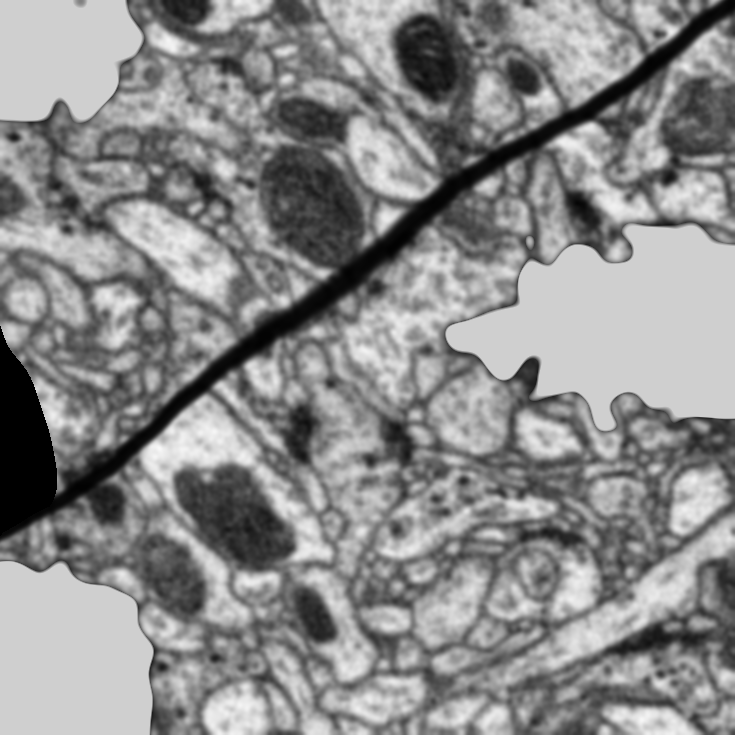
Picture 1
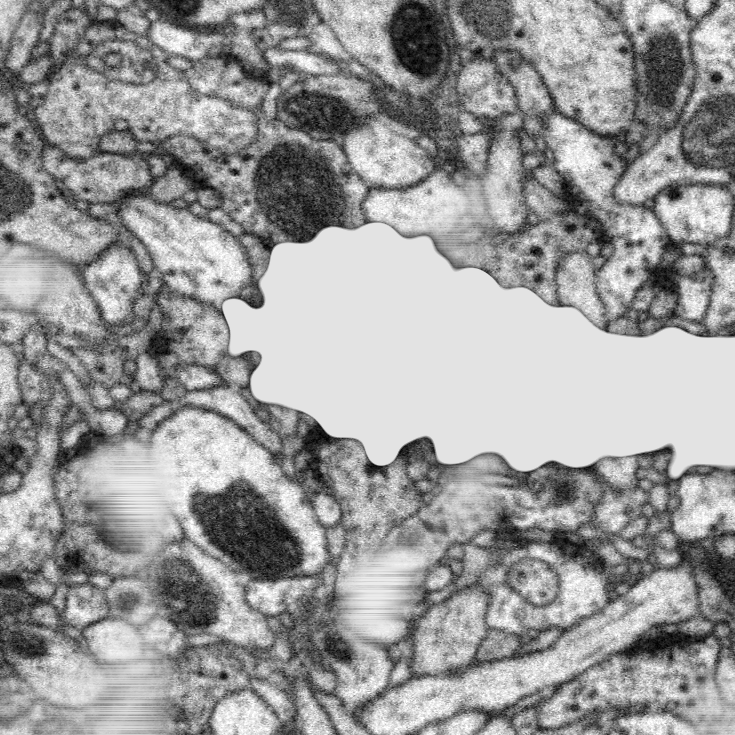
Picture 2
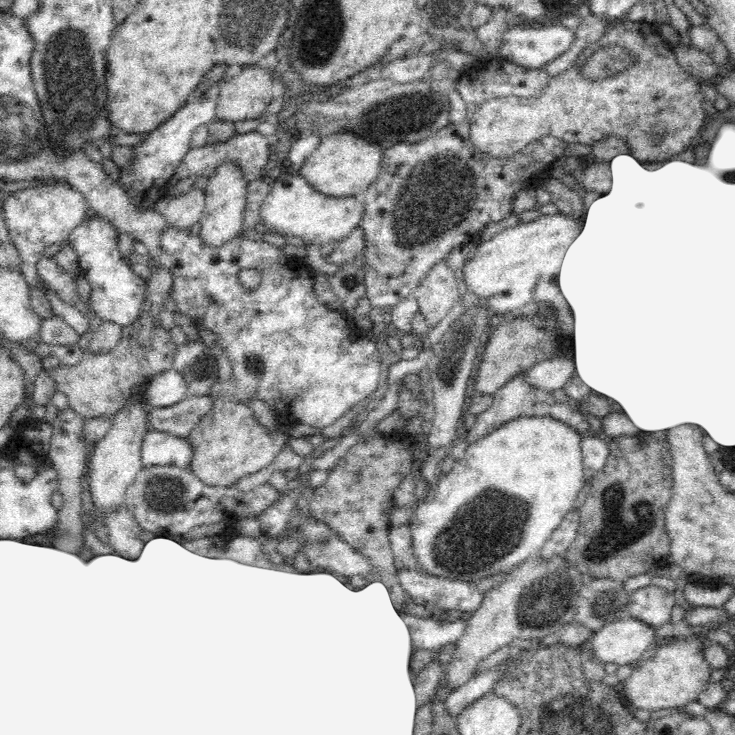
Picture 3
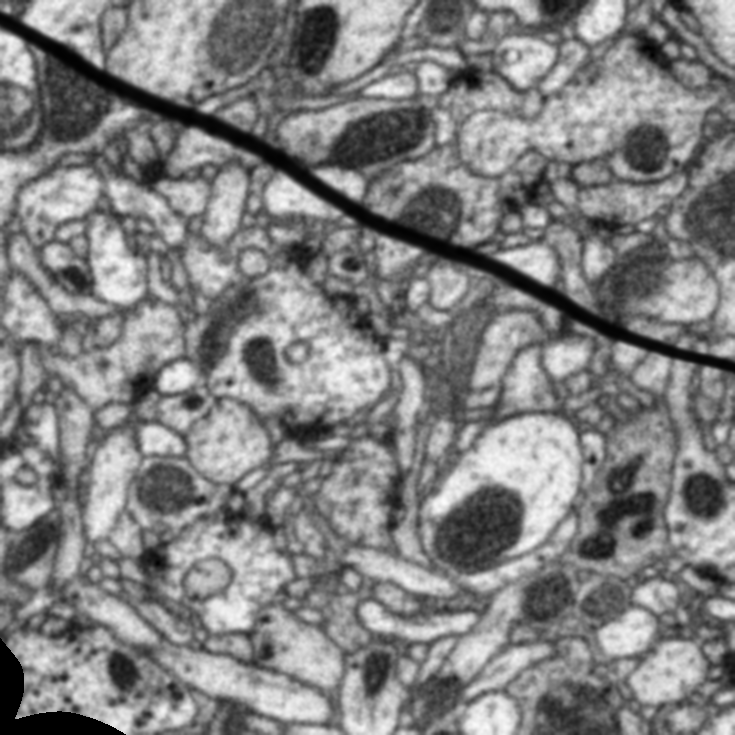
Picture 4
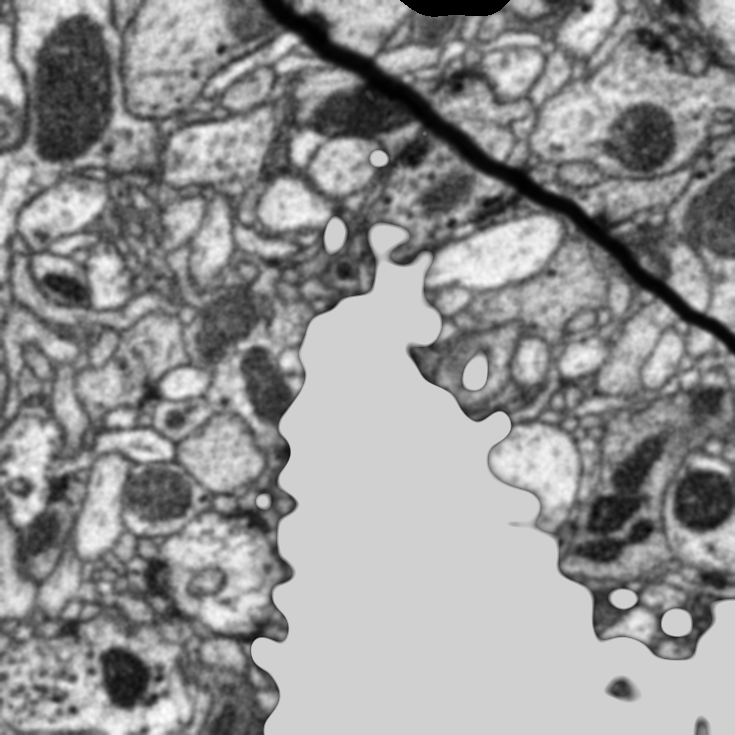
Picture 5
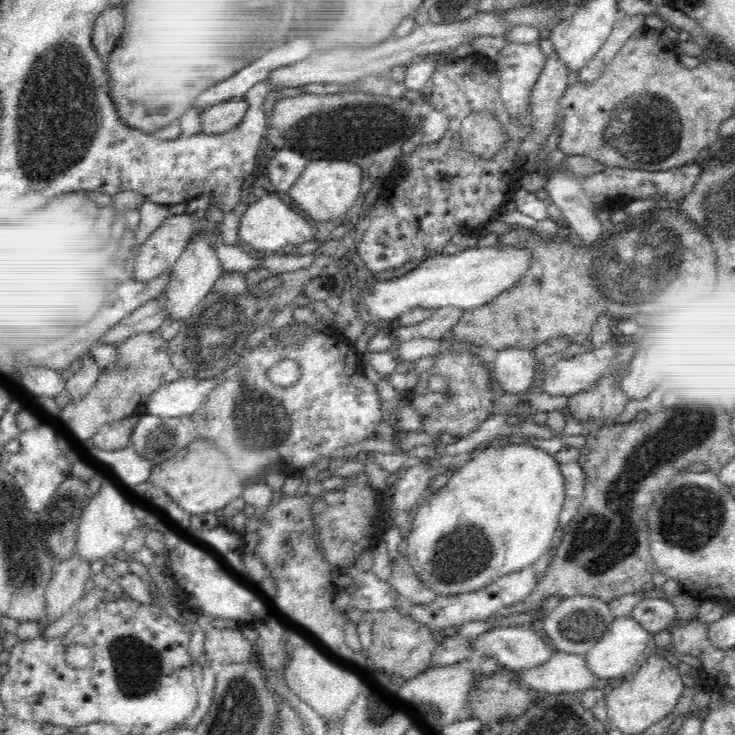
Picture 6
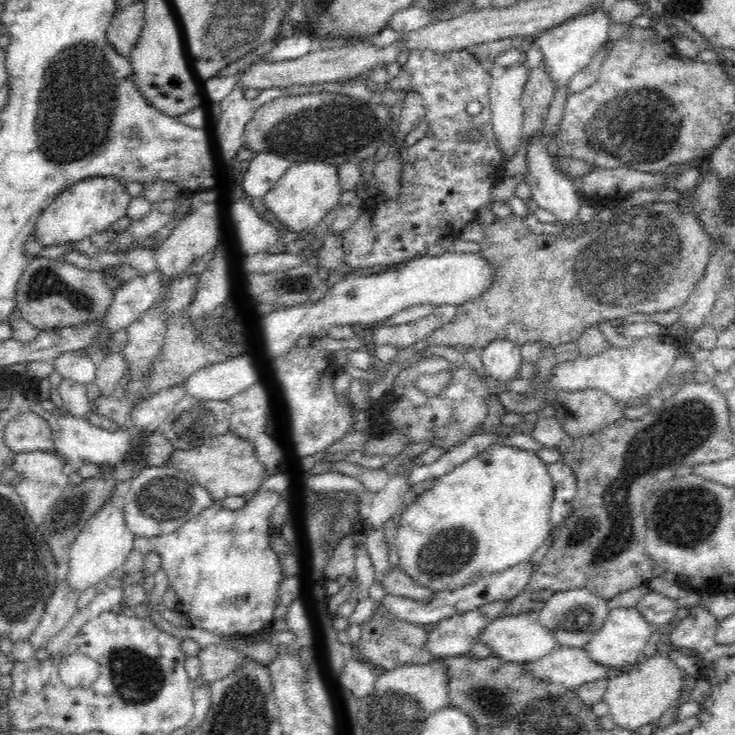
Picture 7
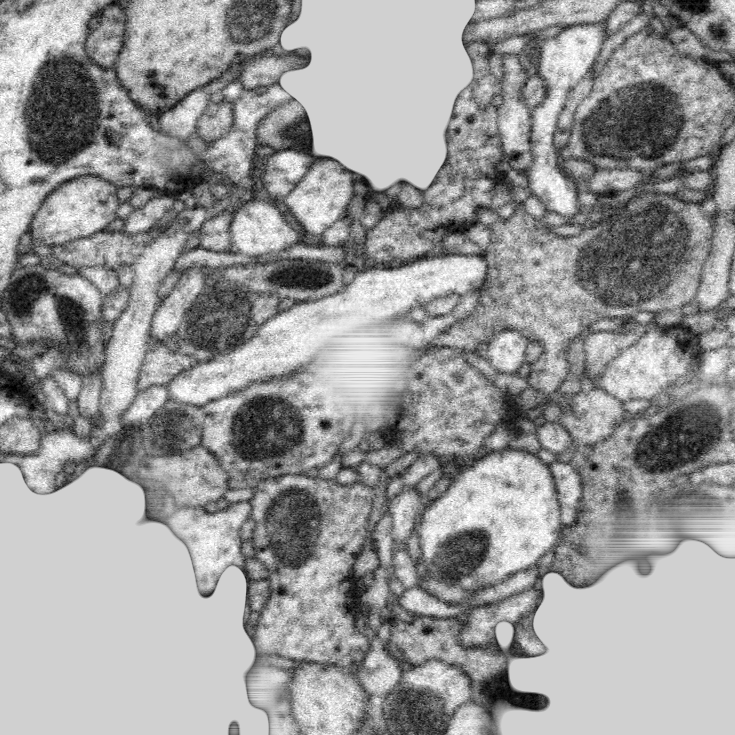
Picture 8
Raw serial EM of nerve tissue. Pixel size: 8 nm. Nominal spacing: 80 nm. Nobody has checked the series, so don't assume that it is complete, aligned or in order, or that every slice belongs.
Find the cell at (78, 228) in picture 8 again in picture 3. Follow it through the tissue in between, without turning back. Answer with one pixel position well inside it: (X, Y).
(44, 215)

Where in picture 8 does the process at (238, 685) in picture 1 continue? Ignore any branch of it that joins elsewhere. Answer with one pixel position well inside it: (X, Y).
(472, 733)

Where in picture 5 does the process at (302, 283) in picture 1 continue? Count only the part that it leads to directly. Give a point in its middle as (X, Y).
(449, 302)

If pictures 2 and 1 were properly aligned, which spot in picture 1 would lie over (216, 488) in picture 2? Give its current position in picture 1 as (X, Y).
(209, 478)

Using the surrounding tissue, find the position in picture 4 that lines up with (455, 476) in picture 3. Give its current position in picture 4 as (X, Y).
(459, 467)

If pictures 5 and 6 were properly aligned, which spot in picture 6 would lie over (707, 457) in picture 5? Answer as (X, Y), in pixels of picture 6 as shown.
(697, 470)

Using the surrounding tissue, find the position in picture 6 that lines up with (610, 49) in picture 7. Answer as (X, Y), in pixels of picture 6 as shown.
(613, 50)

